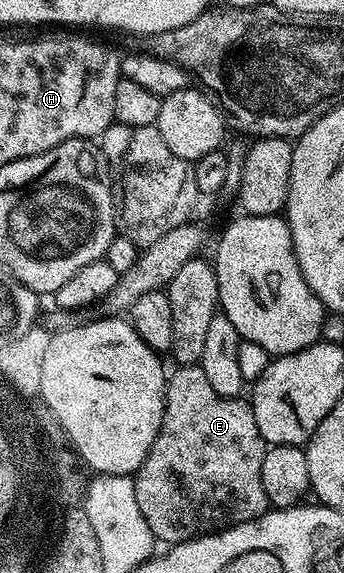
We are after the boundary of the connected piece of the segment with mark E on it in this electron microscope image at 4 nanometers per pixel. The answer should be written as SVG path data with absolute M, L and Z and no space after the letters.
M186 364L175 369L177 372L167 377L164 390L164 417L158 438L154 438L154 446L150 446L150 454L142 462L139 471L139 500L140 506L147 517L147 526L150 526L153 537L157 541L165 540L165 545L181 544L187 540L197 540L199 536L210 536L214 532L225 532L227 528L238 526L242 522L257 520L265 512L269 511L270 505L266 498L266 490L262 486L262 458L266 451L266 445L262 434L258 430L258 422L254 422L251 403L245 402L240 398L229 398L219 396L210 386L206 374L201 370L199 364Z

